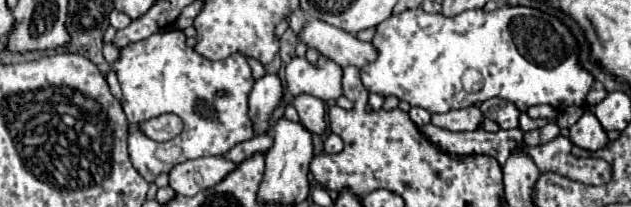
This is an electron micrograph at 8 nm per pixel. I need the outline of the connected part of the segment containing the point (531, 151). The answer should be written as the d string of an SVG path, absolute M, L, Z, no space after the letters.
M557 136L547 144L525 146L525 154L537 164L541 174L555 172L583 184L603 184L611 178L611 166L601 158L577 158L571 154L569 138Z

